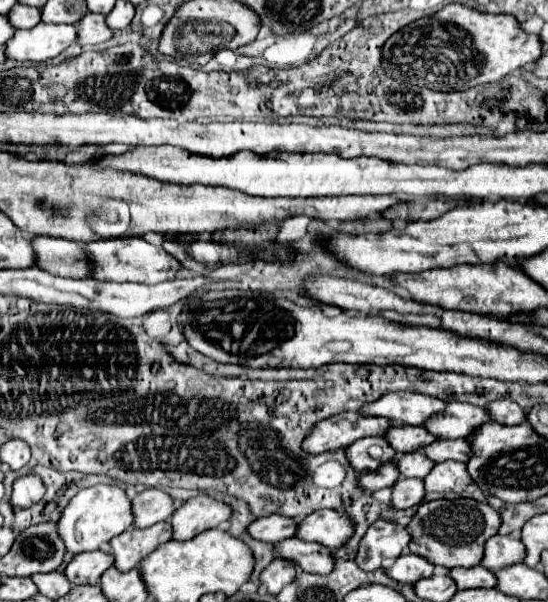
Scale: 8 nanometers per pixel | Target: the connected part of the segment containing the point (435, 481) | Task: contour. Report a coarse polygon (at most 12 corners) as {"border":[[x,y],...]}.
{"border":[[439,462],[423,478],[425,492],[463,492],[463,462]]}

